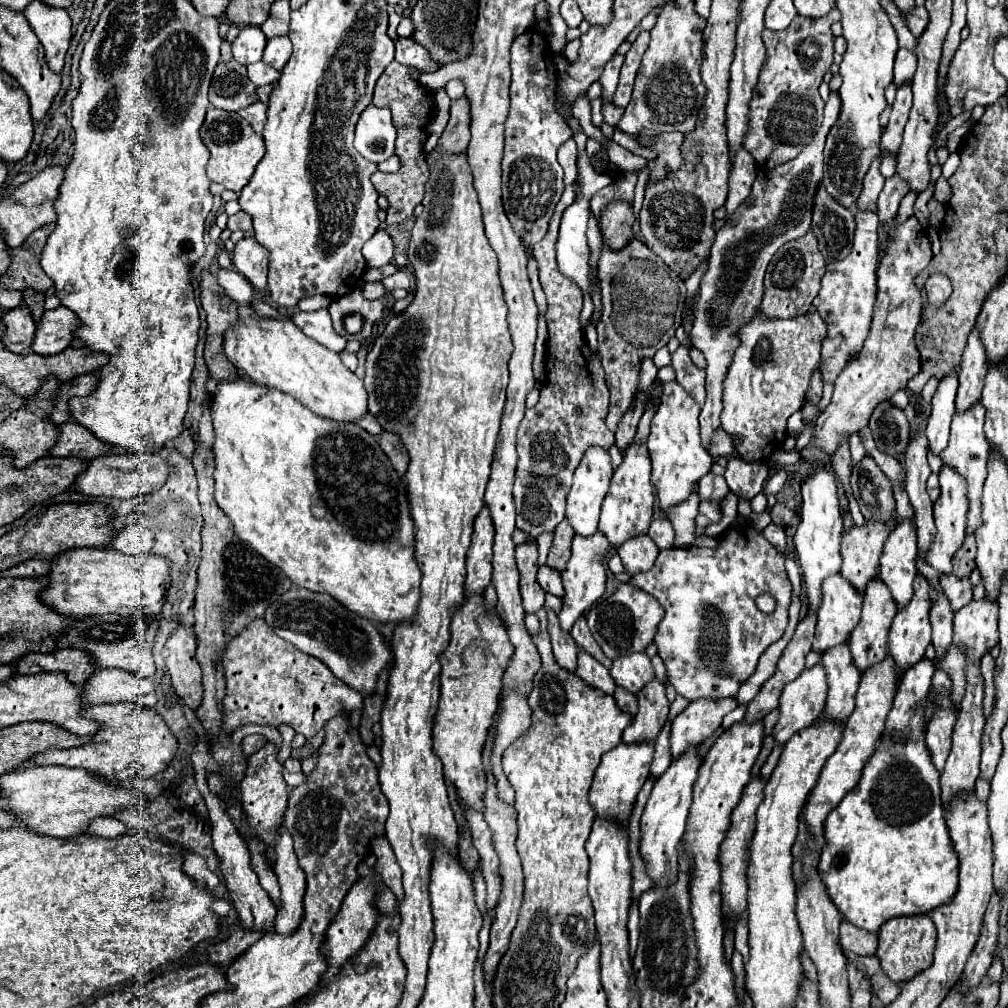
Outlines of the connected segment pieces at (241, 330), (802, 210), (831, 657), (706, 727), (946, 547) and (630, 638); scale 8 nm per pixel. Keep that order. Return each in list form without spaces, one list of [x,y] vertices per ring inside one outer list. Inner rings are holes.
[[[261,316],[241,318],[233,330],[225,332],[225,354],[243,376],[261,386],[291,394],[321,418],[355,422],[369,412],[363,380],[341,362],[337,352],[331,352],[323,344],[305,336],[291,320],[281,322]]]
[[[831,92],[829,102],[825,104],[825,120],[819,128],[819,132],[815,134],[815,140],[791,162],[785,162],[781,166],[775,166],[773,170],[761,170],[753,182],[751,194],[741,202],[741,206],[735,210],[735,220],[731,216],[731,220],[717,232],[715,236],[715,244],[711,248],[711,256],[709,256],[709,268],[701,280],[699,286],[699,298],[695,300],[695,322],[693,322],[693,330],[691,330],[691,342],[695,348],[699,348],[705,358],[707,358],[707,400],[703,404],[699,422],[701,422],[701,442],[703,448],[707,450],[711,446],[711,438],[715,434],[715,430],[721,426],[721,394],[723,394],[723,374],[727,372],[727,366],[731,364],[731,354],[735,352],[735,346],[739,344],[739,340],[735,338],[735,326],[739,326],[739,322],[743,322],[743,318],[747,318],[747,314],[755,312],[755,306],[761,304],[763,298],[763,276],[767,270],[767,264],[771,262],[773,254],[789,240],[801,238],[811,224],[811,200],[815,194],[815,186],[819,186],[821,178],[823,178],[823,146],[825,146],[825,138],[829,128],[835,124],[839,116],[839,96],[837,92]],[[797,194],[801,194],[801,202],[797,202]]]
[[[843,642],[827,650],[821,658],[821,664],[827,670],[827,684],[829,684],[827,706],[821,718],[845,722],[849,714],[855,710],[855,694],[861,682],[861,672],[853,662],[849,642]]]
[[[699,698],[691,702],[675,720],[671,728],[671,752],[673,758],[685,752],[689,746],[701,744],[707,736],[721,726],[727,712],[737,708],[737,698]]]
[[[943,466],[939,472],[939,484],[941,484],[941,496],[935,502],[935,524],[937,524],[937,536],[931,544],[931,550],[927,554],[929,566],[933,566],[939,574],[951,572],[951,558],[955,550],[963,544],[965,528],[967,528],[967,512],[969,512],[969,500],[967,500],[967,480],[953,470],[951,466]]]
[[[623,582],[611,598],[599,600],[587,612],[587,622],[589,622],[589,630],[591,630],[593,638],[597,640],[597,644],[605,652],[605,656],[615,660],[619,656],[627,656],[631,652],[645,650],[653,642],[657,624],[661,622],[663,614],[665,614],[665,610],[657,602],[655,596],[647,594],[645,590],[641,590],[629,582]]]

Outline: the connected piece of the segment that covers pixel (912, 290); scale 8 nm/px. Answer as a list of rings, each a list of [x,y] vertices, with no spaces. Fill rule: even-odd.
[[[915,216],[899,222],[893,228],[893,234],[887,234],[883,258],[877,268],[879,290],[871,332],[861,352],[851,356],[847,366],[837,376],[831,404],[817,418],[811,446],[819,446],[827,454],[833,454],[841,436],[851,436],[867,426],[871,410],[881,400],[891,398],[899,388],[905,388],[907,382],[921,370],[921,358],[915,346],[915,328],[921,320],[921,292],[915,278],[927,268],[931,258],[933,254],[927,232]]]

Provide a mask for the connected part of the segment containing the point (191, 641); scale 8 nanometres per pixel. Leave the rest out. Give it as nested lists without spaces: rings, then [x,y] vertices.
[[[177,628],[167,640],[163,654],[175,692],[191,710],[195,710],[203,696],[201,668],[195,660],[195,634],[185,632],[185,628]]]

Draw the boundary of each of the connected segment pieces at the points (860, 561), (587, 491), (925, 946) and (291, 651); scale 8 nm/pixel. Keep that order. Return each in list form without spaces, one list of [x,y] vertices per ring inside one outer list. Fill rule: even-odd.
[[[867,520],[861,526],[853,526],[841,536],[841,574],[857,586],[863,594],[867,582],[877,576],[879,556],[893,524],[883,520]]]
[[[601,446],[587,448],[587,452],[583,454],[583,460],[579,462],[579,466],[573,472],[573,486],[571,486],[571,492],[567,496],[567,520],[571,522],[571,526],[577,534],[591,536],[597,532],[601,502],[609,490],[611,474],[613,474],[613,466],[611,466],[609,452],[603,450]]]
[[[917,914],[917,916],[899,916],[887,920],[879,930],[879,950],[877,956],[881,960],[881,966],[887,976],[895,982],[911,980],[921,970],[929,968],[933,964],[933,952],[937,944],[937,928],[929,914]]]
[[[263,618],[251,622],[243,634],[227,644],[223,654],[227,676],[225,730],[231,734],[241,724],[291,724],[299,734],[311,740],[325,724],[353,710],[363,710],[363,696],[333,676],[333,672],[315,656],[303,654],[293,644],[279,638]]]

